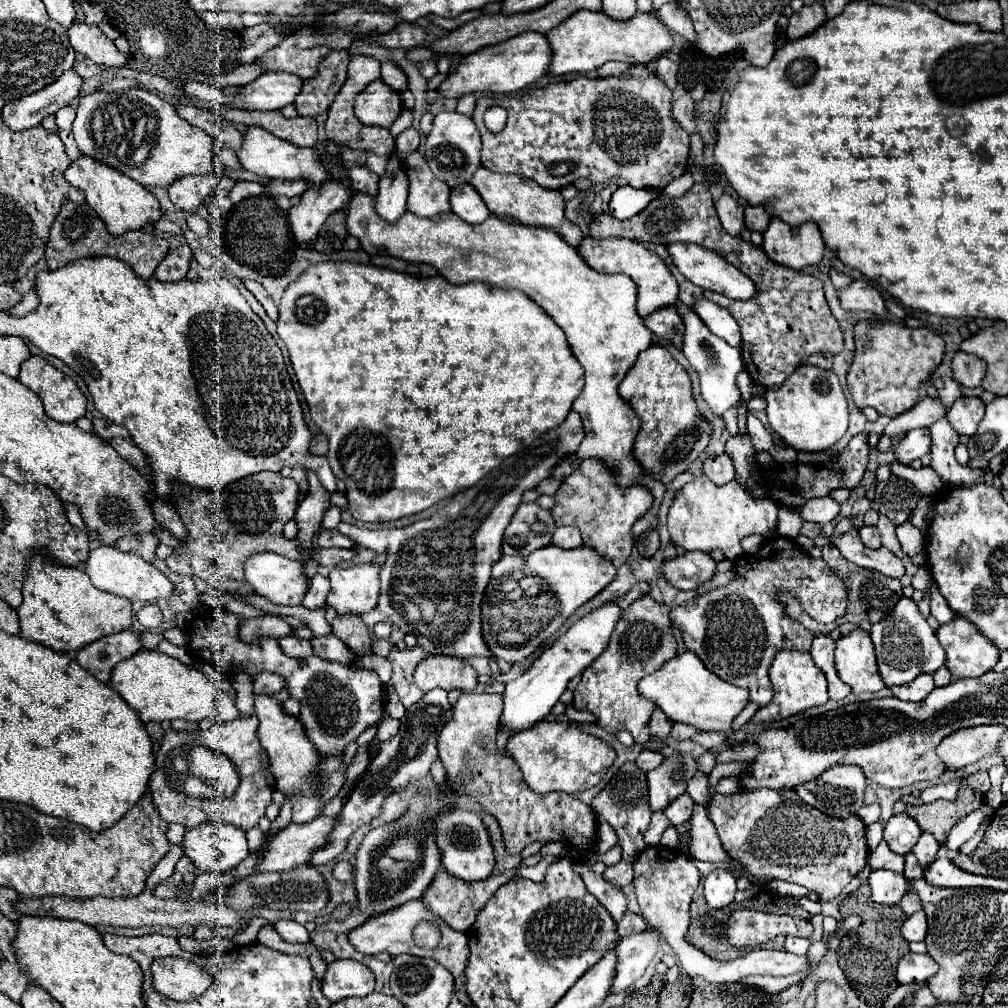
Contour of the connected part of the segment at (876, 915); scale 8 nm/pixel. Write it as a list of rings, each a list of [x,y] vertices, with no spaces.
[[[862,886],[842,900],[840,912],[842,916],[860,916],[862,924],[856,930],[848,932],[846,938],[842,938],[842,944],[838,948],[838,964],[860,1000],[868,1004],[884,1004],[888,996],[898,988],[896,964],[904,954],[908,954],[908,942],[902,940],[900,934],[906,914],[900,910],[900,906],[884,906],[872,902],[868,892],[862,892]]]

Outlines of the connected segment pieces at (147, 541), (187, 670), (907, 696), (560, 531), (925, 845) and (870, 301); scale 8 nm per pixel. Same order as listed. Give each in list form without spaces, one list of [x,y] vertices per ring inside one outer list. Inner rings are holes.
[[[128,534],[128,536],[118,538],[114,546],[124,552],[134,552],[140,558],[144,558],[146,562],[152,562],[156,558],[154,550],[158,546],[158,538],[154,534]]]
[[[140,650],[132,658],[116,664],[110,676],[110,684],[120,692],[130,708],[138,712],[144,724],[164,720],[172,722],[178,718],[200,722],[202,718],[216,716],[218,712],[218,686],[214,686],[202,672],[158,650]]]
[[[920,674],[918,678],[914,678],[910,684],[902,684],[900,688],[892,688],[894,696],[900,700],[908,700],[908,702],[920,702],[924,700],[932,690],[936,688],[932,674]]]
[[[560,526],[554,532],[552,544],[558,548],[564,548],[564,550],[570,550],[570,548],[578,548],[578,544],[582,544],[582,538],[576,528],[562,528]]]
[[[922,834],[920,840],[916,842],[916,846],[912,848],[912,854],[918,858],[918,864],[922,868],[930,866],[934,860],[936,860],[936,852],[938,852],[940,844],[934,840],[934,836],[930,834]]]
[[[854,280],[848,288],[838,292],[838,298],[840,298],[842,308],[852,310],[852,312],[868,312],[868,314],[880,316],[880,318],[884,318],[888,314],[884,298],[866,280]]]

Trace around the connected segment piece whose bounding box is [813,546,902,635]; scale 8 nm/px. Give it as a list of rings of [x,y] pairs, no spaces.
[[[822,546],[822,560],[824,560],[828,566],[832,566],[832,568],[838,572],[838,576],[842,578],[842,582],[844,582],[844,586],[846,586],[846,594],[848,594],[848,606],[846,606],[844,616],[840,616],[836,622],[831,624],[818,623],[813,631],[815,635],[830,634],[830,632],[835,629],[838,624],[842,624],[842,622],[860,624],[860,622],[866,620],[866,622],[870,622],[870,624],[876,624],[876,622],[884,620],[886,616],[890,616],[892,608],[894,608],[894,606],[898,604],[898,600],[902,598],[902,584],[900,584],[900,580],[888,578],[888,576],[884,576],[884,574],[880,574],[880,572],[874,572],[874,570],[868,570],[868,568],[860,568],[860,566],[856,566],[856,564],[850,564],[844,556],[836,554],[834,550],[836,550],[836,548],[832,548],[832,546]]]

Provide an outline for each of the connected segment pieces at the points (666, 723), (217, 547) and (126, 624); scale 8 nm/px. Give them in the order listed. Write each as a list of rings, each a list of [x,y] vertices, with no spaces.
[[[656,708],[650,718],[650,734],[656,738],[666,738],[670,730],[672,730],[672,722],[666,718],[666,714],[660,708]]]
[[[258,472],[232,482],[220,492],[192,488],[180,480],[172,480],[174,496],[172,508],[178,512],[188,534],[182,546],[176,546],[172,556],[166,558],[166,566],[178,574],[198,576],[216,590],[232,594],[252,594],[246,584],[242,564],[254,552],[276,552],[290,560],[304,560],[294,540],[282,536],[282,528],[294,518],[300,498],[300,488],[294,478],[286,478],[280,472]]]
[[[38,550],[24,564],[22,596],[24,596],[24,600],[18,608],[20,638],[44,644],[56,652],[76,652],[78,648],[84,648],[86,644],[90,644],[94,640],[100,640],[104,636],[132,628],[132,602],[130,600],[114,596],[114,594],[104,592],[104,590],[98,590],[90,582],[86,572],[82,572],[74,566],[60,566],[58,562],[44,558]]]

